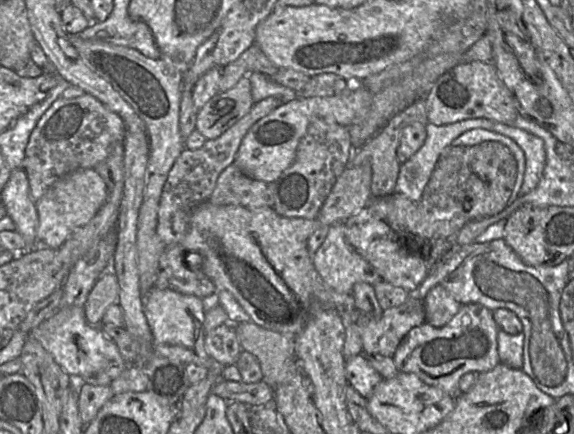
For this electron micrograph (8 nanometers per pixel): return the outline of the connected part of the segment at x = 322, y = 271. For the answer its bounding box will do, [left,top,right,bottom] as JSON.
[312,223,383,294]

